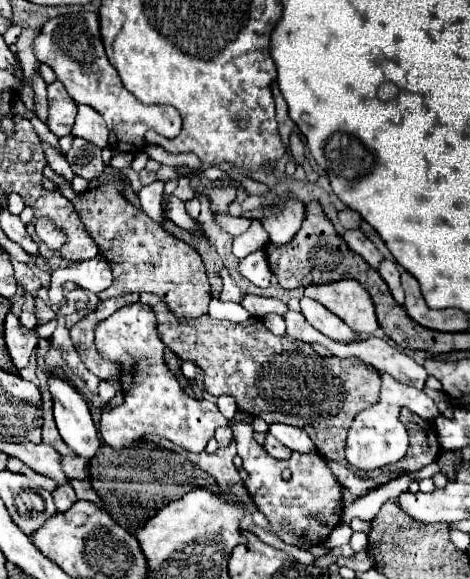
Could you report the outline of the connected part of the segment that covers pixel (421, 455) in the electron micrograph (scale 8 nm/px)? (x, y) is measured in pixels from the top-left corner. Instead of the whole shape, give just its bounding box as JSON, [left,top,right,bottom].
[399,409,439,471]

